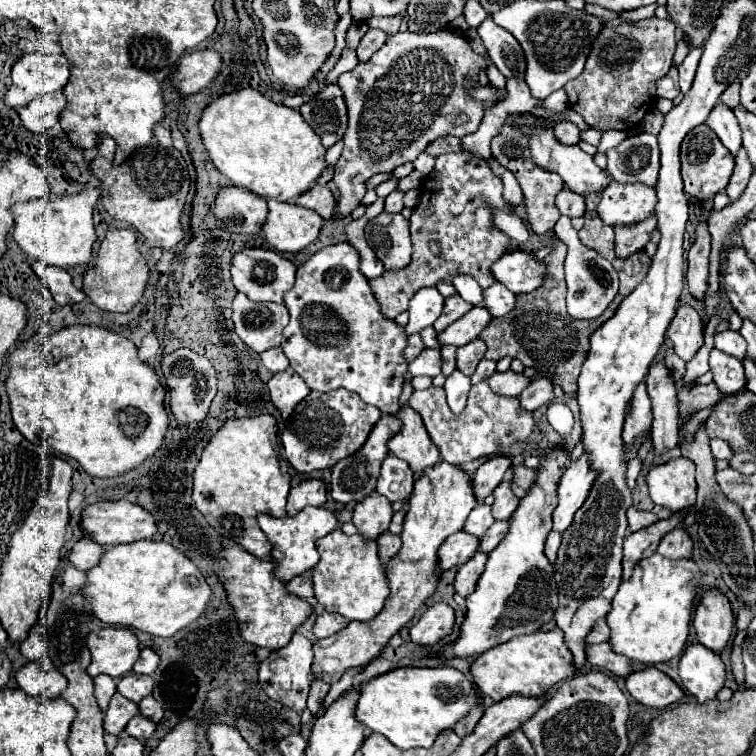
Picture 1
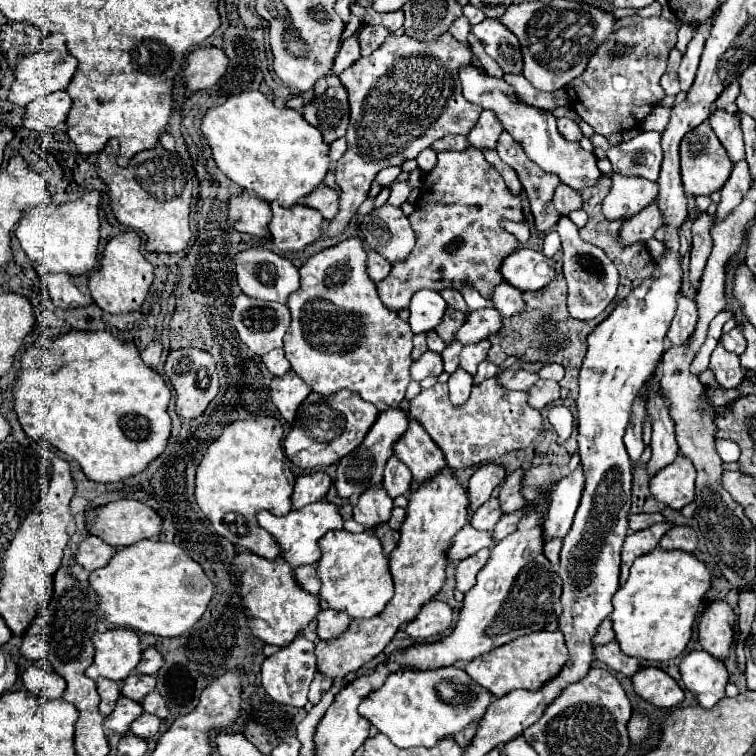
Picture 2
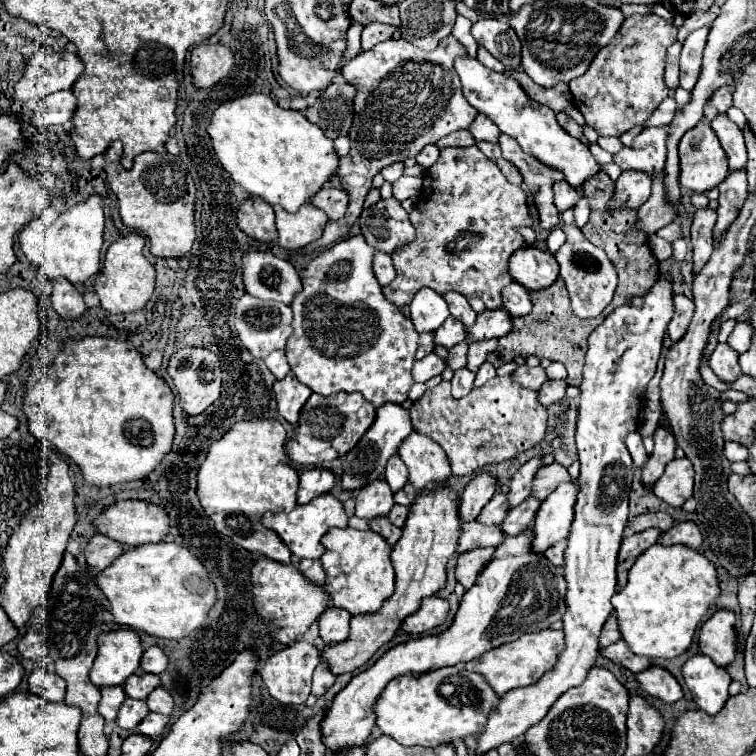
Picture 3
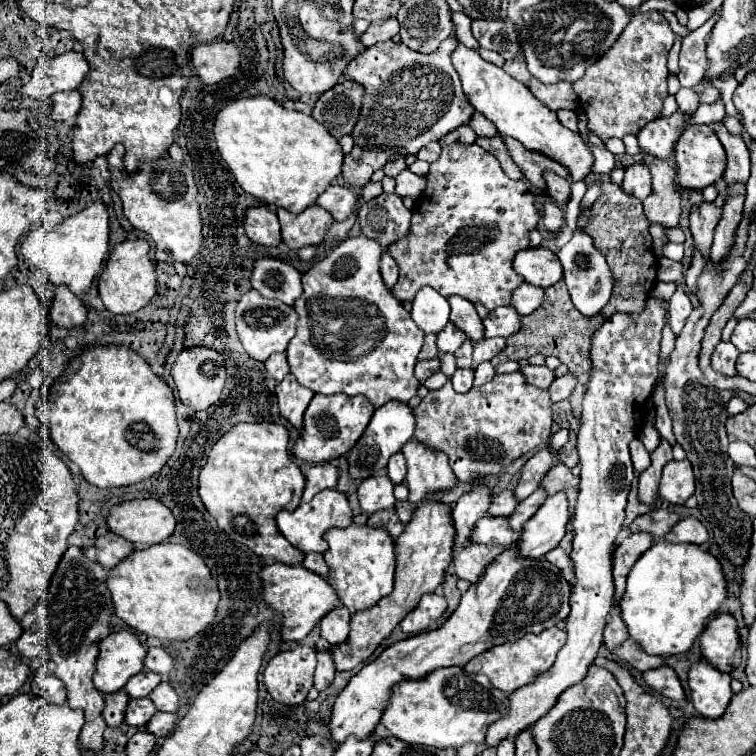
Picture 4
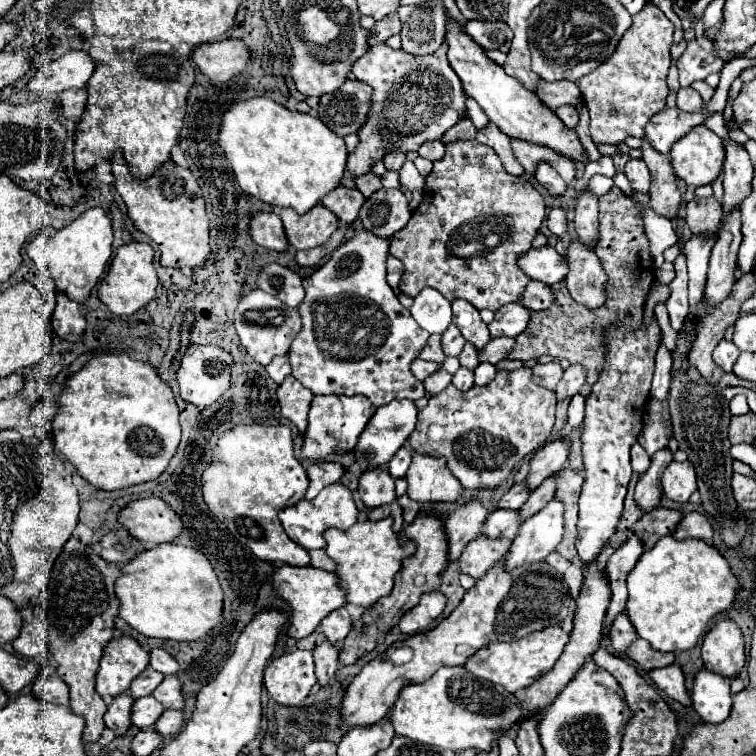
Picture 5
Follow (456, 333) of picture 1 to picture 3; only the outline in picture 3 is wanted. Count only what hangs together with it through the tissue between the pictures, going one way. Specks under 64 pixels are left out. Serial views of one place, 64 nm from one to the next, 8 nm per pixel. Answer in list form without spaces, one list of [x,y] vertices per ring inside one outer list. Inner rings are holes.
[[[496,308],[478,314],[476,324],[472,328],[466,328],[466,334],[472,342],[480,342],[488,338],[506,336],[510,330],[512,330],[512,316],[504,308]]]

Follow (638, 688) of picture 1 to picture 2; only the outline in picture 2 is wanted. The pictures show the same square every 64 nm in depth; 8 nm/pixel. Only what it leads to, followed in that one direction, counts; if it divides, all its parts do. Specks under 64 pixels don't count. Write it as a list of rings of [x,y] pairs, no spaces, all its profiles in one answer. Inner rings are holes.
[[[660,668],[638,670],[632,678],[632,688],[640,698],[660,708],[672,708],[684,700],[682,688]]]

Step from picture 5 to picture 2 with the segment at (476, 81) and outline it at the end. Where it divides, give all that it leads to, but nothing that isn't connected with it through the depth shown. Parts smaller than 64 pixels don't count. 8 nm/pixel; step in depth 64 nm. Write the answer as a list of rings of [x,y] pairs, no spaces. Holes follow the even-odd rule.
[[[466,66],[460,68],[460,82],[464,98],[472,104],[492,110],[498,116],[498,120],[504,124],[504,130],[510,132],[522,144],[528,158],[534,164],[538,164],[544,172],[560,176],[560,180],[574,190],[590,188],[592,184],[596,184],[596,180],[600,180],[602,174],[598,172],[596,156],[592,152],[582,150],[578,142],[564,140],[564,136],[560,136],[560,132],[556,130],[556,118],[550,112],[520,104],[512,94],[512,86],[508,86],[502,78],[492,78],[486,72],[480,72],[476,66]]]

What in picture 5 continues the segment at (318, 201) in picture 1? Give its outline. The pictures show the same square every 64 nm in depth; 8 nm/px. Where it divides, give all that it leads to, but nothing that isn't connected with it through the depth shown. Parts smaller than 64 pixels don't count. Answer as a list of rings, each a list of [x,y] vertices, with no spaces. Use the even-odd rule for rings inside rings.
[[[338,186],[332,192],[328,192],[328,196],[324,196],[320,204],[332,210],[342,224],[352,224],[358,218],[358,212],[364,204],[364,196],[356,188]]]

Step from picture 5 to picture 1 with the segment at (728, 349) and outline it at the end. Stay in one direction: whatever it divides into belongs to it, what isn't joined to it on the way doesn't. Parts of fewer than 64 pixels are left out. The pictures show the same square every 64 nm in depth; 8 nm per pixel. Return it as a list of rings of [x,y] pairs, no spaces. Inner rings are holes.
[[[720,350],[710,352],[710,372],[714,374],[714,384],[722,394],[738,394],[746,386],[746,376],[742,362]]]

